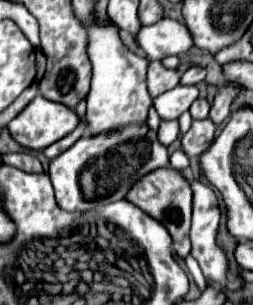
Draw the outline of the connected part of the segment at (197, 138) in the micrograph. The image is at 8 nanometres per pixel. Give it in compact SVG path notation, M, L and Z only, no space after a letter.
M209 118L193 120L191 130L181 138L181 146L183 146L185 154L191 158L191 156L199 156L199 154L207 152L211 142L215 140L215 130L217 130L217 126Z

